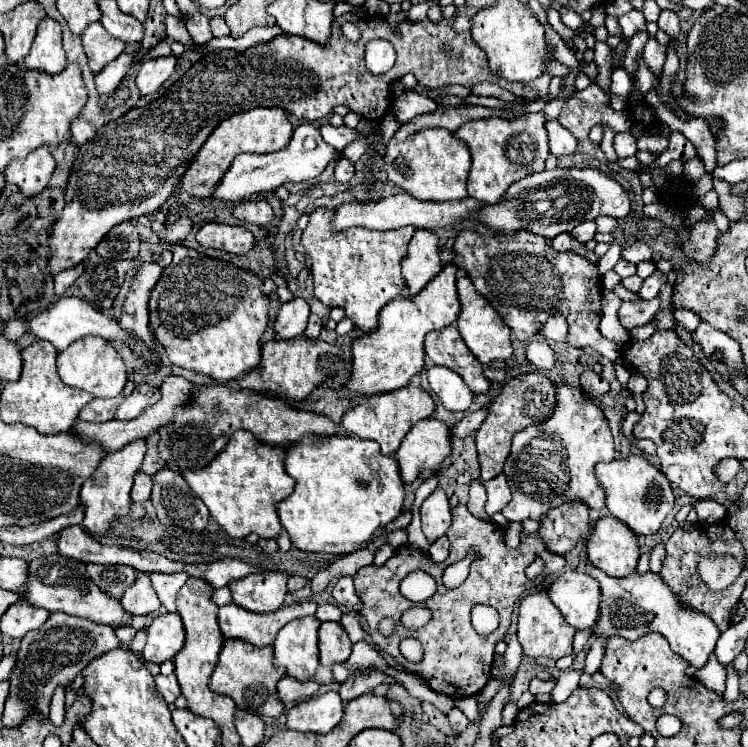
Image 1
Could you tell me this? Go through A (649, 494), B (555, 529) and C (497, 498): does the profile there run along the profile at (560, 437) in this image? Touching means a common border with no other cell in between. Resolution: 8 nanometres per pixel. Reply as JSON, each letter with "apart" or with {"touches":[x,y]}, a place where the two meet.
{"A":{"touches":[598,480]},"B":{"touches":[568,502]},"C":{"touches":[509,488]}}

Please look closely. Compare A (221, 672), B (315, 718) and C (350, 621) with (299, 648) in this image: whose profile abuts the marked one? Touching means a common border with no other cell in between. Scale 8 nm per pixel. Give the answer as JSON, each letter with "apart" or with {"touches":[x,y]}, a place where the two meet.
{"A":{"touches":[273,661]},"B":"apart","C":"apart"}

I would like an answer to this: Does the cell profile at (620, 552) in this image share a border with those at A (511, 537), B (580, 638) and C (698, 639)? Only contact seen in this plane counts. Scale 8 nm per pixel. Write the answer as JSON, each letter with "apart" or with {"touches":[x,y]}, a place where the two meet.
{"A":"apart","B":"apart","C":{"touches":[607,573]}}

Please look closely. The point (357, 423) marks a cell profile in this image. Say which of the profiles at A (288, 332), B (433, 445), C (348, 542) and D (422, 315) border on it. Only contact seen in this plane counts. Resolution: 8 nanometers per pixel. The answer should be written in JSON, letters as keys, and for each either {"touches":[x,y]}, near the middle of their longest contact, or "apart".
{"A":"apart","B":{"touches":[409,431]},"C":{"touches":[371,440]},"D":{"touches":[388,390]}}

